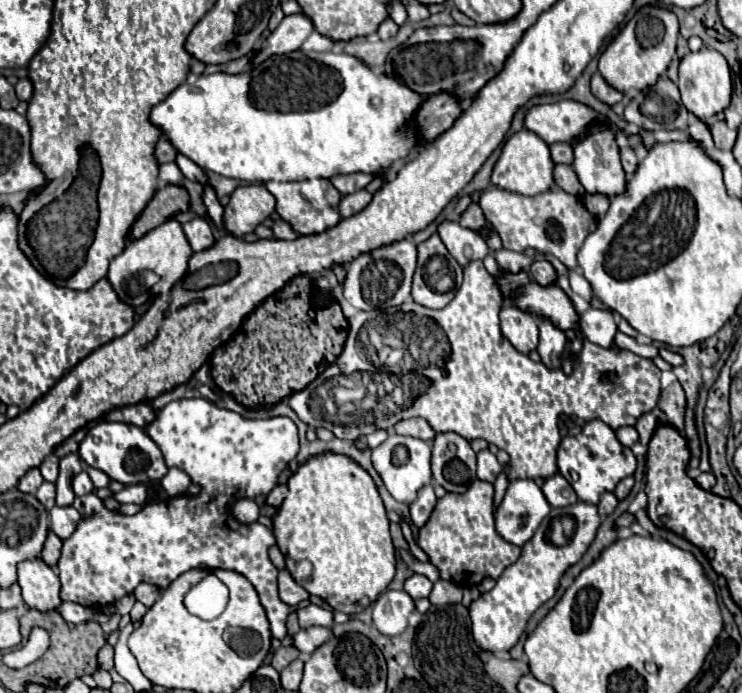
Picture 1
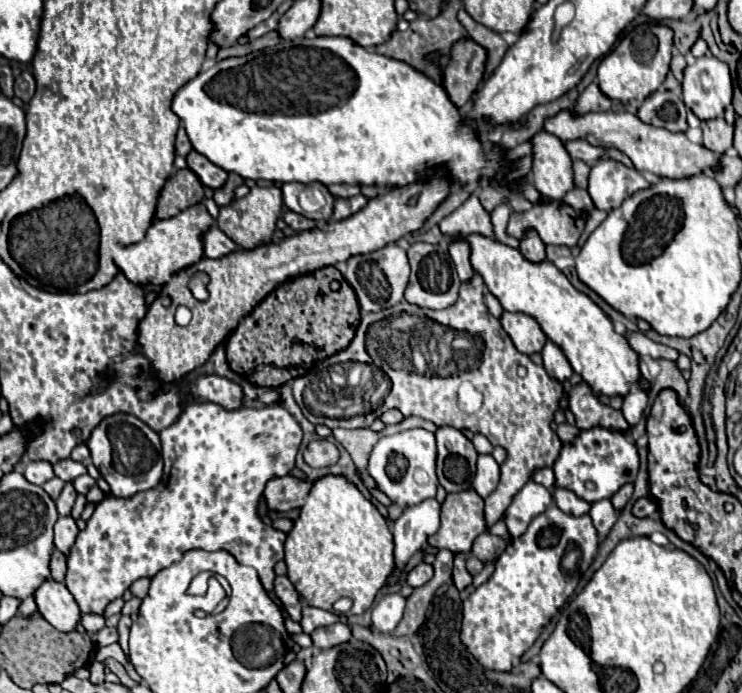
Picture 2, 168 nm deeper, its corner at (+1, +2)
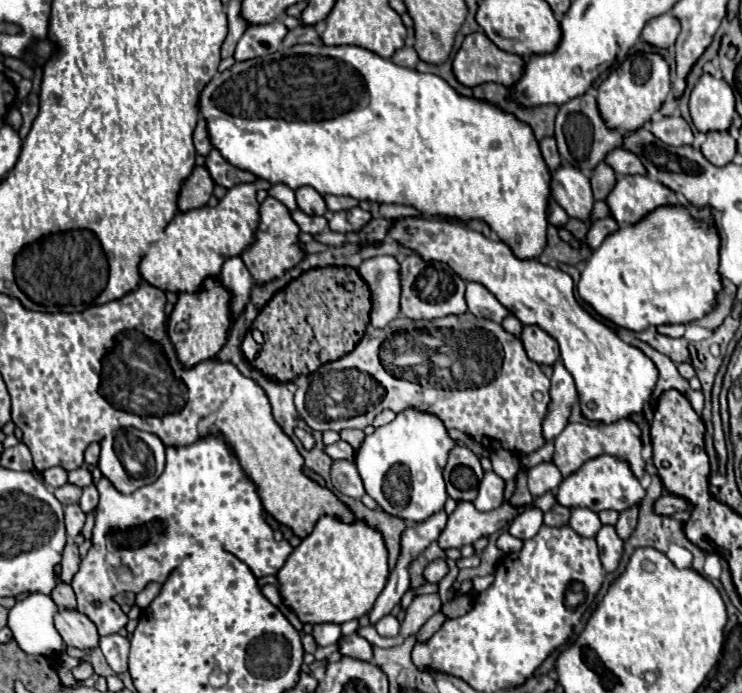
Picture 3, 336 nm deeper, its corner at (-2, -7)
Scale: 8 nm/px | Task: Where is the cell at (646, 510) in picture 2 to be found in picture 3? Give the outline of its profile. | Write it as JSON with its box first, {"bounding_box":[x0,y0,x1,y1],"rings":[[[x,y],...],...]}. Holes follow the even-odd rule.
{"bounding_box":[654,495,688,517],"rings":[[[662,495],[656,503],[654,503],[654,513],[656,515],[664,515],[664,517],[670,517],[674,513],[680,513],[680,511],[686,511],[688,503],[676,495]]]}

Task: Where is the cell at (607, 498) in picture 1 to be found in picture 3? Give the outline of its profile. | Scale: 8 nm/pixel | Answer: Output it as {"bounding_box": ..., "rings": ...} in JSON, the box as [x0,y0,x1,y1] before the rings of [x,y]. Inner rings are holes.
{"bounding_box":[596,525,622,573],"rings":[[[602,525],[602,529],[596,535],[602,567],[606,573],[612,573],[618,567],[620,555],[622,555],[622,539],[618,537],[614,525]]]}

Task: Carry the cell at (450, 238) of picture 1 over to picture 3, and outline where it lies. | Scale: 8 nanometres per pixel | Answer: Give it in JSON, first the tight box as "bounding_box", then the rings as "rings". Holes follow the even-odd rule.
{"bounding_box":[466,281,508,323],"rings":[[[470,281],[466,285],[466,303],[468,303],[468,311],[476,317],[484,317],[484,319],[492,319],[496,323],[502,323],[502,319],[508,313],[508,309],[504,309],[498,299],[480,283]]]}

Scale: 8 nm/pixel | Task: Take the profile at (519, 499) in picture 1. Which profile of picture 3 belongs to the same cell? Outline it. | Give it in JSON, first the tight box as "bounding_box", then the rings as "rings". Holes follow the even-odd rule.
{"bounding_box":[508,507,544,541],"rings":[[[530,507],[526,511],[522,511],[510,525],[508,533],[512,537],[518,537],[522,541],[526,539],[532,539],[536,535],[536,531],[542,527],[544,523],[544,513],[538,509],[538,507]]]}

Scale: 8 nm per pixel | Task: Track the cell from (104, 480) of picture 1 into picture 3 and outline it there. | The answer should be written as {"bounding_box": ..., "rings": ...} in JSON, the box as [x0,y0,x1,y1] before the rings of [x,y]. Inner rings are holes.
{"bounding_box":[68,465,92,487],"rings":[[[82,465],[82,467],[78,467],[78,469],[74,469],[74,471],[68,473],[68,483],[78,485],[78,487],[86,487],[88,483],[92,483],[92,475],[90,475],[90,471]]]}

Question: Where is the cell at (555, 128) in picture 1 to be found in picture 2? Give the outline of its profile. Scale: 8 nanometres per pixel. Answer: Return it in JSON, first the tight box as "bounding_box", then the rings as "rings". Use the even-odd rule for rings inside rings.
{"bounding_box":[545,110,721,180],"rings":[[[563,110],[557,116],[547,118],[545,130],[549,134],[555,134],[563,142],[585,138],[593,146],[617,148],[631,158],[637,170],[647,170],[659,178],[677,180],[709,170],[721,170],[721,158],[715,152],[707,150],[703,144],[693,144],[685,134],[673,134],[669,130],[645,124],[637,118],[637,114],[629,112],[589,112],[585,116],[573,118],[569,110]]]}

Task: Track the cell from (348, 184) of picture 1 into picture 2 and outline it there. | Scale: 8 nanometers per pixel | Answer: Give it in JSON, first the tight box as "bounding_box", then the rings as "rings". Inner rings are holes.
{"bounding_box":[329,184,359,198],"rings":[[[333,184],[333,186],[329,186],[329,192],[333,194],[333,198],[349,198],[349,196],[357,196],[359,194],[359,186]]]}

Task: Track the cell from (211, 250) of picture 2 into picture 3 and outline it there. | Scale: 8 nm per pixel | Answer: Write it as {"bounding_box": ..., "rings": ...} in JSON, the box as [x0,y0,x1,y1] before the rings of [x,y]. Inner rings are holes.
{"bounding_box":[220,257,252,317],"rings":[[[228,257],[222,265],[220,279],[222,279],[224,287],[228,287],[234,295],[232,297],[232,315],[238,317],[244,311],[246,303],[250,301],[252,275],[240,257]]]}

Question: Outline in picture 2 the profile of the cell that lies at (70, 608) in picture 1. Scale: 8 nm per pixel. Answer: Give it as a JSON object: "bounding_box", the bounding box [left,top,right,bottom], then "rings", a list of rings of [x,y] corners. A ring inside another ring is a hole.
{"bounding_box":[81,614,105,632],"rings":[[[83,614],[81,618],[81,624],[87,632],[99,632],[105,628],[105,618],[103,616],[97,616],[97,614]]]}

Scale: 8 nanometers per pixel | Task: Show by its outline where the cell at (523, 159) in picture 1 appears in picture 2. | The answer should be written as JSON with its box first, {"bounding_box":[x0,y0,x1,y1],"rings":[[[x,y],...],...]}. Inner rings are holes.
{"bounding_box":[531,132,573,200],"rings":[[[539,132],[533,136],[535,162],[531,168],[531,180],[543,198],[561,200],[569,190],[573,190],[573,160],[565,150],[565,144],[549,134]]]}

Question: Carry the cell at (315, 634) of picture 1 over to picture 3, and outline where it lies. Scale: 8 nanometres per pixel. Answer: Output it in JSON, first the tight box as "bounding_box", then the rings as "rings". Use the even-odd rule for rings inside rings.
{"bounding_box":[340,633,372,661],"rings":[[[352,633],[352,635],[342,635],[340,641],[340,653],[342,655],[348,655],[348,657],[354,657],[354,659],[364,659],[364,661],[370,661],[372,659],[372,647],[370,643],[360,637],[358,633]]]}

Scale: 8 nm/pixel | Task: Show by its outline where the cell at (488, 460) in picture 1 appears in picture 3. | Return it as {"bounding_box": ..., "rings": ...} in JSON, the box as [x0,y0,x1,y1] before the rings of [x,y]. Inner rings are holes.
{"bounding_box":[474,471,504,511],"rings":[[[486,471],[480,481],[478,497],[474,501],[478,511],[492,511],[504,503],[504,479],[500,479],[494,471]]]}

